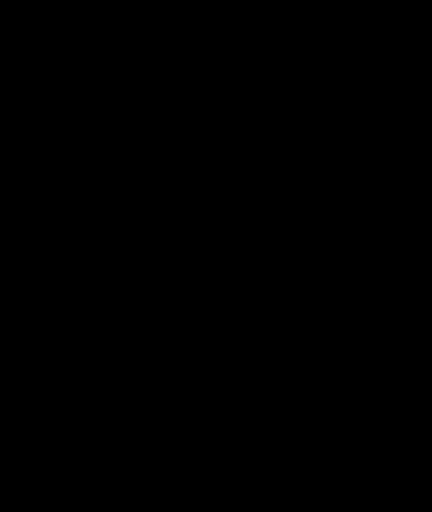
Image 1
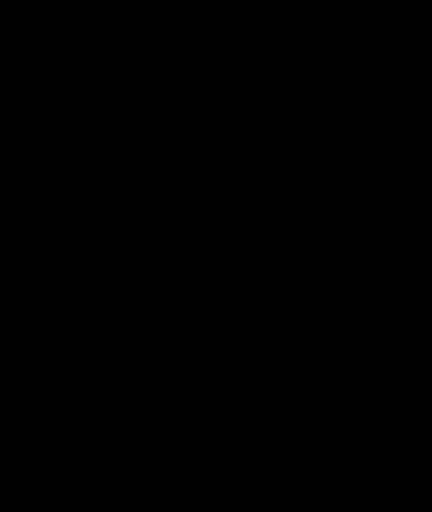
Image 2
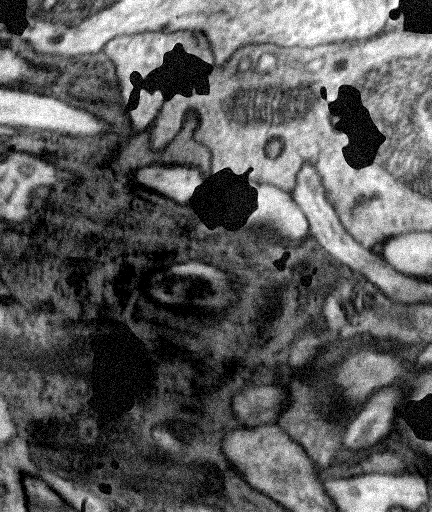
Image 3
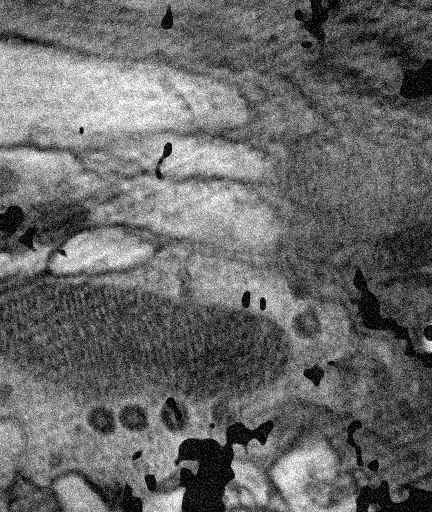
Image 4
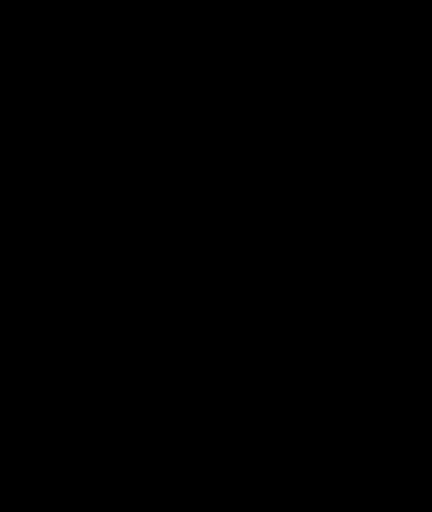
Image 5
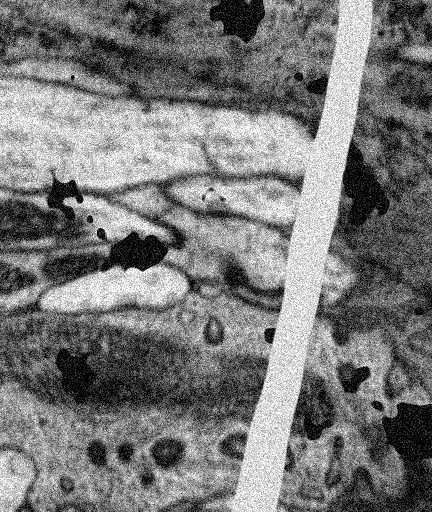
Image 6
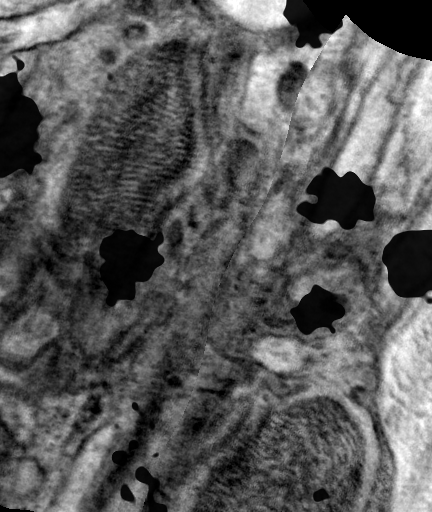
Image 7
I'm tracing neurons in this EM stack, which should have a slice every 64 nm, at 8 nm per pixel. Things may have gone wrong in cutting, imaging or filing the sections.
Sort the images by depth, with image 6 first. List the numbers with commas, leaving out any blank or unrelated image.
6, 4, 7, 3

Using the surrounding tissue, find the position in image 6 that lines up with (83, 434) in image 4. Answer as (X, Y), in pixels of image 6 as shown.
(79, 466)

